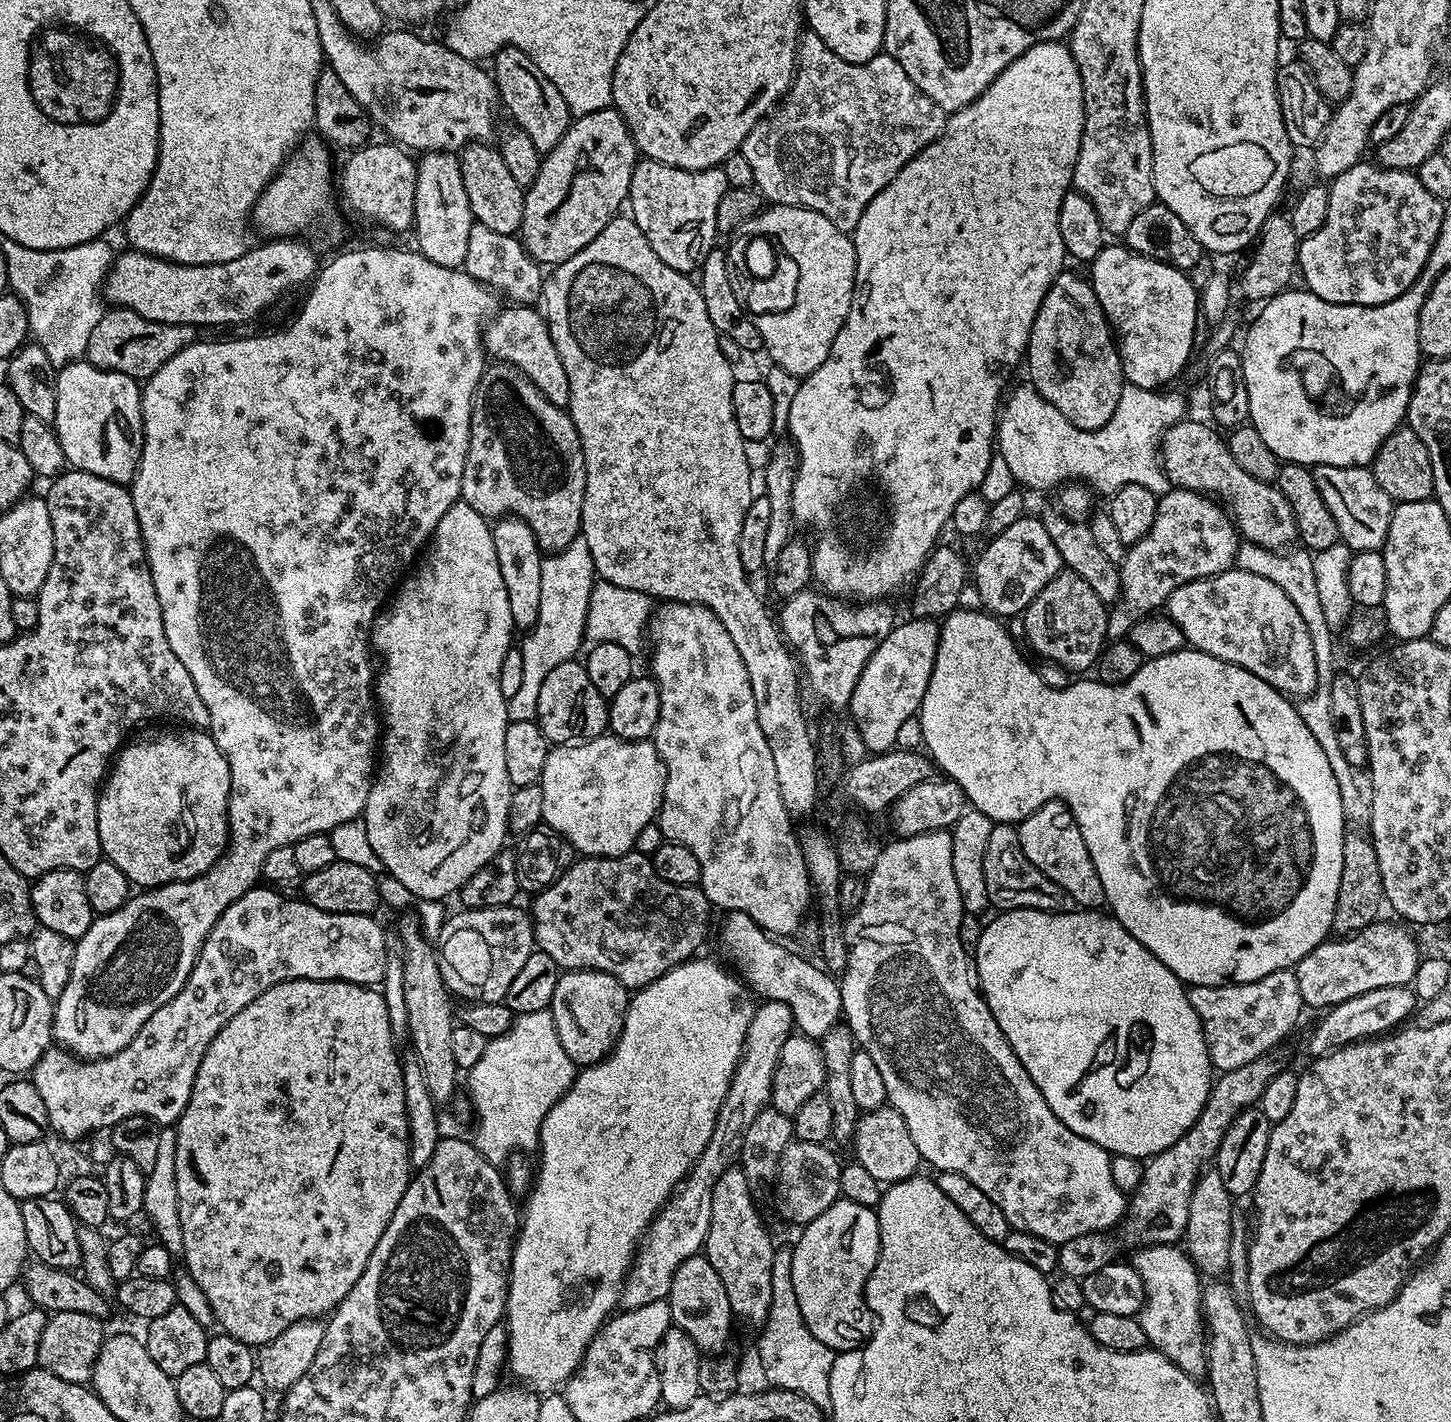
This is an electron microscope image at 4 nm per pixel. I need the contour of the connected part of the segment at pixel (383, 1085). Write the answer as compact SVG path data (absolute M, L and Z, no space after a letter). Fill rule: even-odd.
M287 980L286 982L278 982L274 986L270 986L270 990L258 994L258 998L254 998L254 1002L250 1002L250 1006L238 1010L238 1014L234 1014L234 1018L230 1018L230 1022L226 1022L226 1026L222 1026L222 1030L218 1030L214 1042L210 1042L210 1046L198 1066L198 1074L194 1078L192 1093L186 1102L186 1110L174 1125L176 1129L174 1174L178 1182L178 1214L182 1222L182 1242L184 1243L182 1259L188 1263L184 1263L186 1271L193 1276L194 1282L201 1287L203 1294L206 1294L206 1299L213 1308L215 1323L219 1327L224 1327L221 1329L227 1335L238 1338L243 1344L249 1346L268 1344L274 1338L278 1338L278 1334L282 1334L282 1330L286 1330L291 1324L298 1323L299 1320L327 1317L336 1305L342 1302L342 1298L346 1298L346 1294L350 1294L354 1282L358 1282L358 1278L362 1278L362 1270L366 1270L366 1262L370 1262L370 1254L374 1254L374 1246L378 1246L378 1238L382 1238L394 1210L398 1210L398 1202L402 1202L402 1194L406 1194L413 1167L408 1157L408 1119L405 1114L405 1084L402 1082L402 1062L400 1054L396 1052L394 1043L396 1043L396 1038L390 1030L390 1014L386 1014L383 991L366 984L355 984L345 980Z

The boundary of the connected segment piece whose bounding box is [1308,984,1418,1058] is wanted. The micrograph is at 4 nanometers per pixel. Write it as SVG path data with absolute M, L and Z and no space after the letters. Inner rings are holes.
M1409 985L1378 986L1378 990L1366 990L1366 994L1346 998L1346 1002L1333 1004L1323 1013L1324 1016L1312 1028L1308 1036L1309 1057L1327 1056L1337 1048L1357 1043L1365 1038L1375 1038L1399 1029L1408 1015L1418 1008L1416 993ZM1404 1020L1404 1021L1403 1021Z

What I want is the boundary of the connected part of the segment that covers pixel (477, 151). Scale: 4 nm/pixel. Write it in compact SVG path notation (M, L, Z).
M473 142L459 149L462 182L466 186L466 198L470 198L472 219L498 234L516 236L522 222L525 189L514 182L506 162L502 162L499 147L488 142Z

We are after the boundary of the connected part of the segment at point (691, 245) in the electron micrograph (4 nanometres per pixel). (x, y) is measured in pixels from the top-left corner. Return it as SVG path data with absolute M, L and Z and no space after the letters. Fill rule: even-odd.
M637 159L630 178L627 203L632 204L632 221L646 234L646 242L654 246L654 254L674 270L692 274L703 264L706 254L717 247L718 202L728 183L723 167L706 170L682 170L657 160Z

